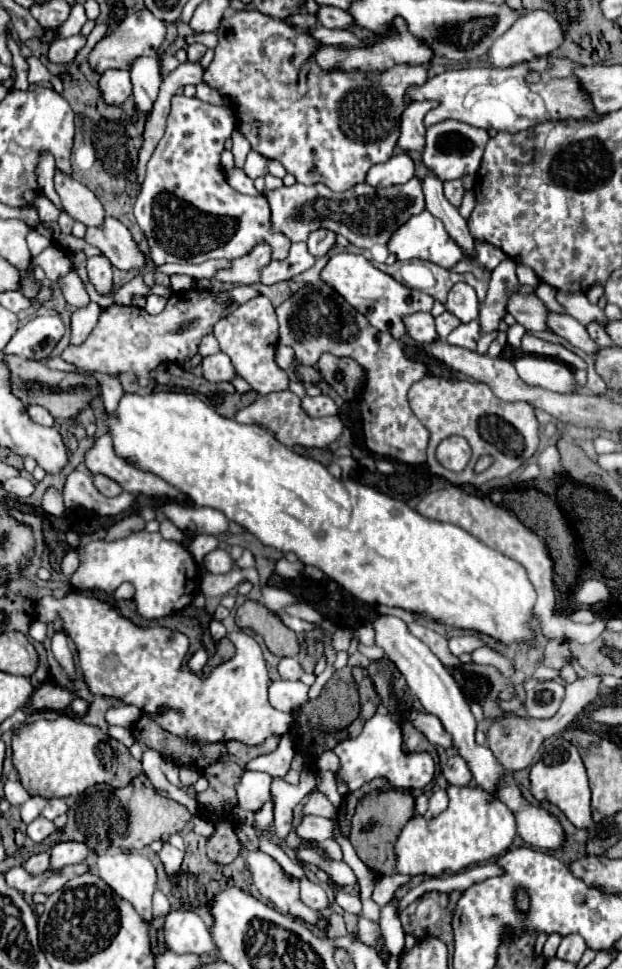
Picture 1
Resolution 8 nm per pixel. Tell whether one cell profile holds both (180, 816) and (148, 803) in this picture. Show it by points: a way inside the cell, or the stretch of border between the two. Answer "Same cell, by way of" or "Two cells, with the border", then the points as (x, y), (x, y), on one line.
Same cell, by way of (165, 804)

